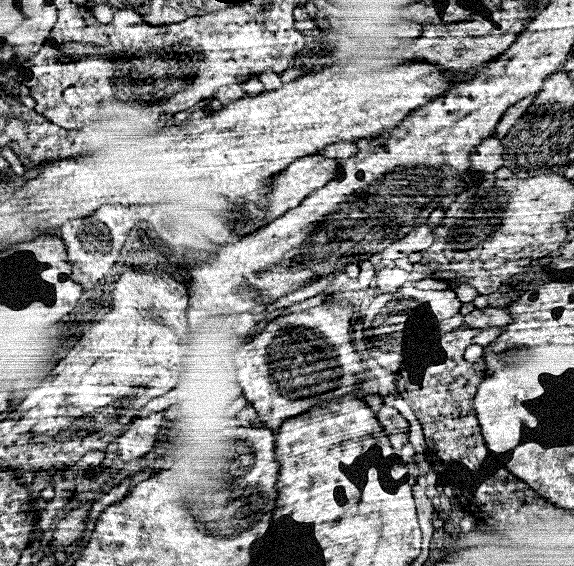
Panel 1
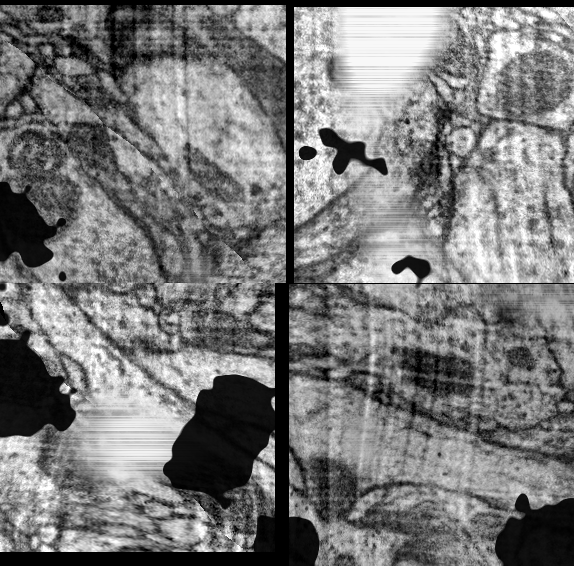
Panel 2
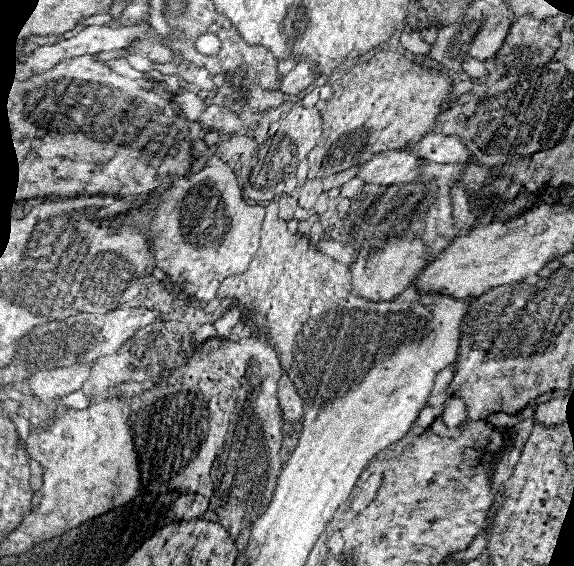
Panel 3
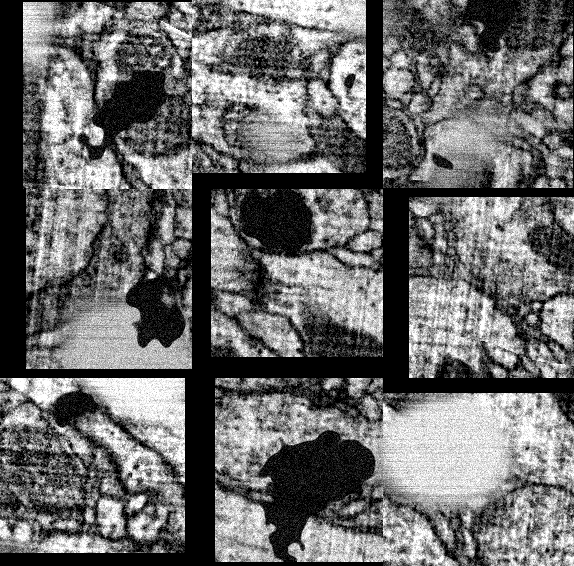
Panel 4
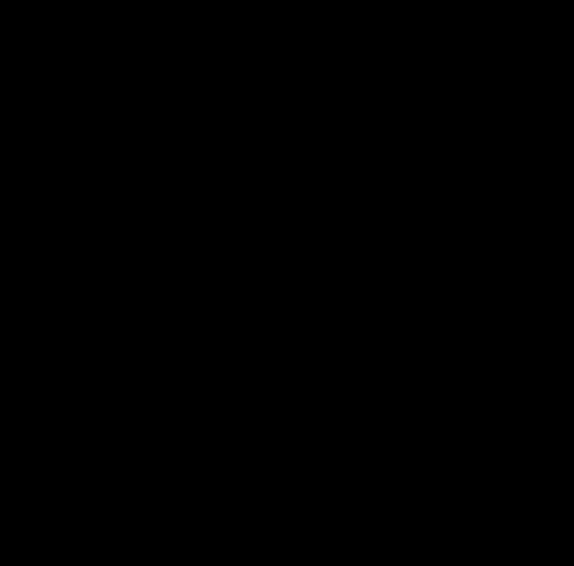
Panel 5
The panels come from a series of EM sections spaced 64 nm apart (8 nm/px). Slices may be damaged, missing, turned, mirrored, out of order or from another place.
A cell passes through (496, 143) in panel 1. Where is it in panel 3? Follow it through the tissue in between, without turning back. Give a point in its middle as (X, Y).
(436, 147)

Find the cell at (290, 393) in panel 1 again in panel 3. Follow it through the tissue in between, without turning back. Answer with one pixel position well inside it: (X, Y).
(205, 233)

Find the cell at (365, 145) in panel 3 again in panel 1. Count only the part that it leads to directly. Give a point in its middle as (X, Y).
(507, 226)

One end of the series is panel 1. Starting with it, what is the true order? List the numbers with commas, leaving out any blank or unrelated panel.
1, 2, 4, 3

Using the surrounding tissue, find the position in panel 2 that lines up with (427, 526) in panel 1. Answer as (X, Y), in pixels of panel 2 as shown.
(443, 234)

